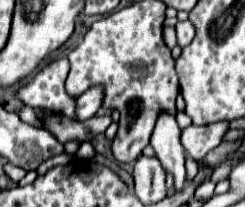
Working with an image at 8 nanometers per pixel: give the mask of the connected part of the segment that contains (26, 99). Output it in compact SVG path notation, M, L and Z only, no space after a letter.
M67 59L51 61L25 87L21 87L17 91L17 97L33 109L41 107L41 109L47 109L53 113L73 117L75 99L65 93L67 73L69 73L69 61Z

